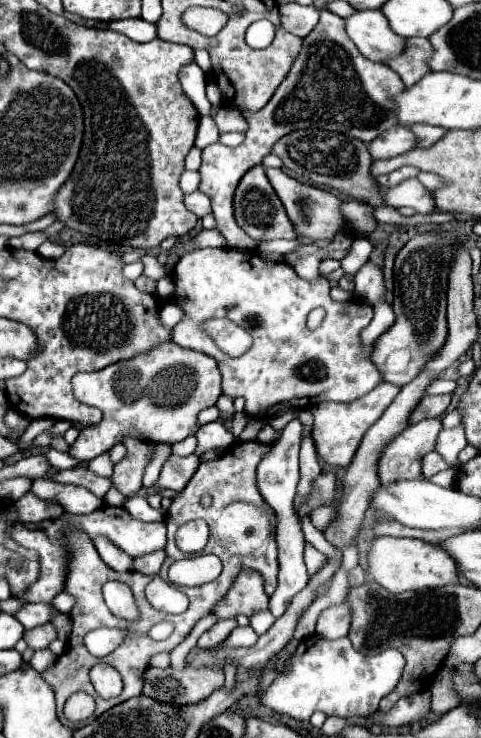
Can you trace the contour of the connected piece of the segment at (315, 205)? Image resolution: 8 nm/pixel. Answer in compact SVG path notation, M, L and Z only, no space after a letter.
M268 168L266 176L268 176L272 188L276 190L278 198L282 200L282 204L284 204L284 208L288 212L288 218L294 222L294 228L296 228L298 236L306 236L310 240L332 240L338 232L346 230L344 218L342 218L340 208L338 208L342 200L338 196L334 196L334 194L330 194L326 190L302 184L302 182L286 176L278 168Z

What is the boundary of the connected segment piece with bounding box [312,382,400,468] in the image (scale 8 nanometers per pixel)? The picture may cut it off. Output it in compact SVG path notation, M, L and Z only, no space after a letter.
M378 384L374 390L368 394L340 404L340 402L320 402L318 406L312 408L314 416L314 428L312 428L312 440L316 446L318 458L332 466L332 468L344 468L350 464L350 458L354 456L354 450L358 448L358 442L362 440L364 432L382 416L382 412L390 406L390 402L398 396L400 388L396 384Z

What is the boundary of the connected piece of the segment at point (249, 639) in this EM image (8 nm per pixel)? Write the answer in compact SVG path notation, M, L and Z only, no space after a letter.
M236 626L230 636L220 644L216 646L214 650L226 650L226 648L244 648L244 646L252 646L256 642L256 632L250 628L250 626Z

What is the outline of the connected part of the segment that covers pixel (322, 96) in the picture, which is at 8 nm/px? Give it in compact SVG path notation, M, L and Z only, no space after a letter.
M324 8L318 10L320 22L304 38L302 50L294 60L292 70L274 92L274 98L270 98L270 102L260 112L243 113L248 123L244 141L236 147L210 144L202 150L200 190L210 196L216 230L228 240L230 248L250 252L258 246L246 232L238 228L234 220L232 200L242 176L252 166L258 166L266 154L270 154L278 138L298 128L322 128L342 132L368 144L380 132L396 124L394 102L390 102L390 96L404 90L398 74L390 66L372 62L362 56L354 42L346 36L342 18Z

